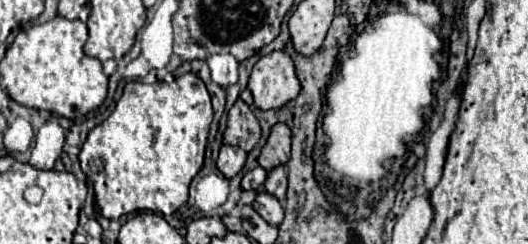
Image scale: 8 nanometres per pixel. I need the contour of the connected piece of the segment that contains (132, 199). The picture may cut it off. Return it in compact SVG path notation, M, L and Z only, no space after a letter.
M192 72L176 78L172 84L128 82L114 112L102 124L90 130L80 150L80 166L94 186L96 204L102 216L108 220L118 220L120 216L136 210L152 210L168 216L184 206L188 200L188 186L204 164L204 148L210 122L210 94L204 82Z

